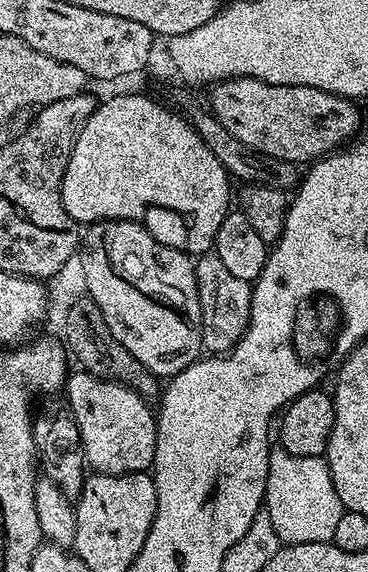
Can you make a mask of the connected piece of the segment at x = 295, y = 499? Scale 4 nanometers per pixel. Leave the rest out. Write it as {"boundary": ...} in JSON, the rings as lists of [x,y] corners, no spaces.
{"boundary":[[[281,446],[272,447],[269,454],[269,478],[265,511],[273,521],[273,530],[284,545],[330,544],[337,522],[341,522],[344,506],[337,498],[331,471],[323,456],[301,458],[289,454]]]}

